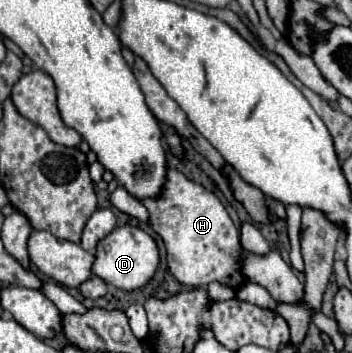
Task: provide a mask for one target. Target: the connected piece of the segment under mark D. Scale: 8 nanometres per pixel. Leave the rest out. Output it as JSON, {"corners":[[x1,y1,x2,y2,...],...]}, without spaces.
{"corners":[[122,226,112,230,96,248,96,262,92,272,100,276,106,284,114,284,120,290,136,290,148,284,160,264,160,250,156,240,138,226]]}

